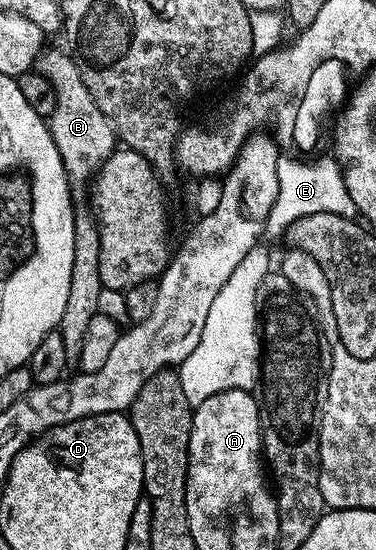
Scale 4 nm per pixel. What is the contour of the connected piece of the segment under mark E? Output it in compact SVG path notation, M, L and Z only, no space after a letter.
M283 154L278 157L278 174L279 194L269 213L266 227L268 237L284 235L287 227L303 216L327 212L329 215L343 215L354 219L358 215L357 205L347 190L344 171L334 157L323 156L315 162L305 164Z

